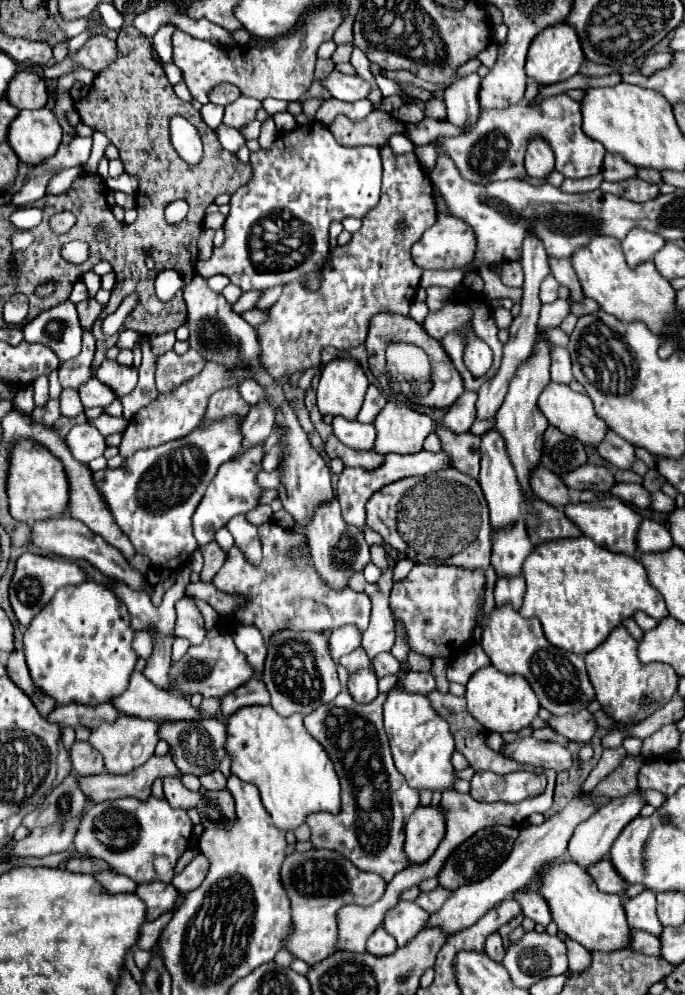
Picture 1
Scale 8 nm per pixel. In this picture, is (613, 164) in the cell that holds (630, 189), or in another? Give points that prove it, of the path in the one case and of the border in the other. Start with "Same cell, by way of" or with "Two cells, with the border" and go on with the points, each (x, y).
Two cells, with the border (603, 181), (616, 183), (622, 180), (629, 180), (630, 178), (637, 177)

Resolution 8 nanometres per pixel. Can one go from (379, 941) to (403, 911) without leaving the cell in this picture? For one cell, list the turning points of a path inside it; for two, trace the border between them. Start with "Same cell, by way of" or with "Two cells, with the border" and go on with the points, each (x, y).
Two cells, with the border (382, 925), (396, 939), (396, 942), (398, 943), (399, 947)

